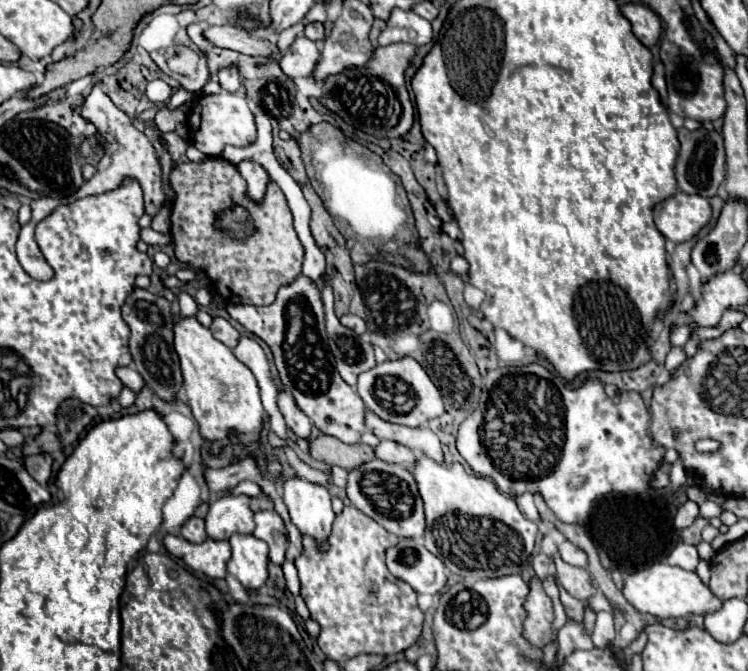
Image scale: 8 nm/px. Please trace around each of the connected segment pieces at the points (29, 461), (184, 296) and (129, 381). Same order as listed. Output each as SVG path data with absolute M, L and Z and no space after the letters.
M37 454L37 456L27 456L25 458L25 468L27 472L43 486L47 486L53 470L53 458L49 454Z
M185 290L179 294L179 306L181 306L181 316L183 316L183 318L195 316L195 314L197 314L197 310L199 310L197 302L195 302L195 300L185 292Z
M117 368L117 376L119 376L121 382L123 382L129 390L133 390L135 394L139 394L141 388L145 386L145 384L143 384L143 378L139 376L139 372L135 372L135 370L131 370L131 368Z

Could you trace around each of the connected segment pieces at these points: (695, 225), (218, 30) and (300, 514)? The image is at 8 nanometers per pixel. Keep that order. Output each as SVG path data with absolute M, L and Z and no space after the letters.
M677 192L673 198L661 202L655 208L655 224L659 232L675 242L687 242L699 234L711 220L709 200L703 196L687 196L685 192Z
M211 26L205 30L207 40L213 46L237 50L249 56L271 56L277 54L277 46L263 38L253 38L247 30L239 26Z
M291 478L283 486L283 502L289 508L291 522L303 536L311 536L315 540L329 538L335 512L331 508L327 488L301 478Z

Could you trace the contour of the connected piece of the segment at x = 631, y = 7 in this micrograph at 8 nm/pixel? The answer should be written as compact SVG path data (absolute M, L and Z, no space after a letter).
M629 2L629 4L621 6L621 14L631 22L633 34L639 38L639 42L643 46L651 48L659 42L659 38L661 38L661 20L653 10L649 10L643 4Z

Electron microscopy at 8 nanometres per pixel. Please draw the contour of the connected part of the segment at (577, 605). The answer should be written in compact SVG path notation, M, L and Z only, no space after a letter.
M561 588L561 602L565 606L565 612L567 612L569 620L573 620L573 622L581 622L583 620L583 602L575 600L573 596L569 596L563 588Z

